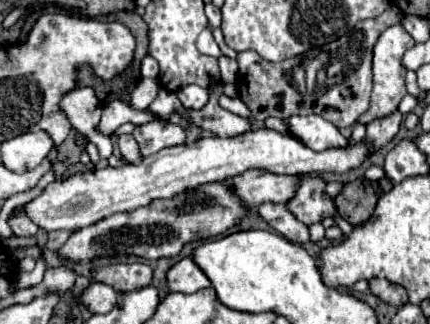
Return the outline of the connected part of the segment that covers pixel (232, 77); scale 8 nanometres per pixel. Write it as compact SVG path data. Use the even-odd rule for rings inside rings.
M220 57L220 71L222 71L222 79L224 83L234 83L236 81L236 71L238 71L238 63L234 59L228 57Z

